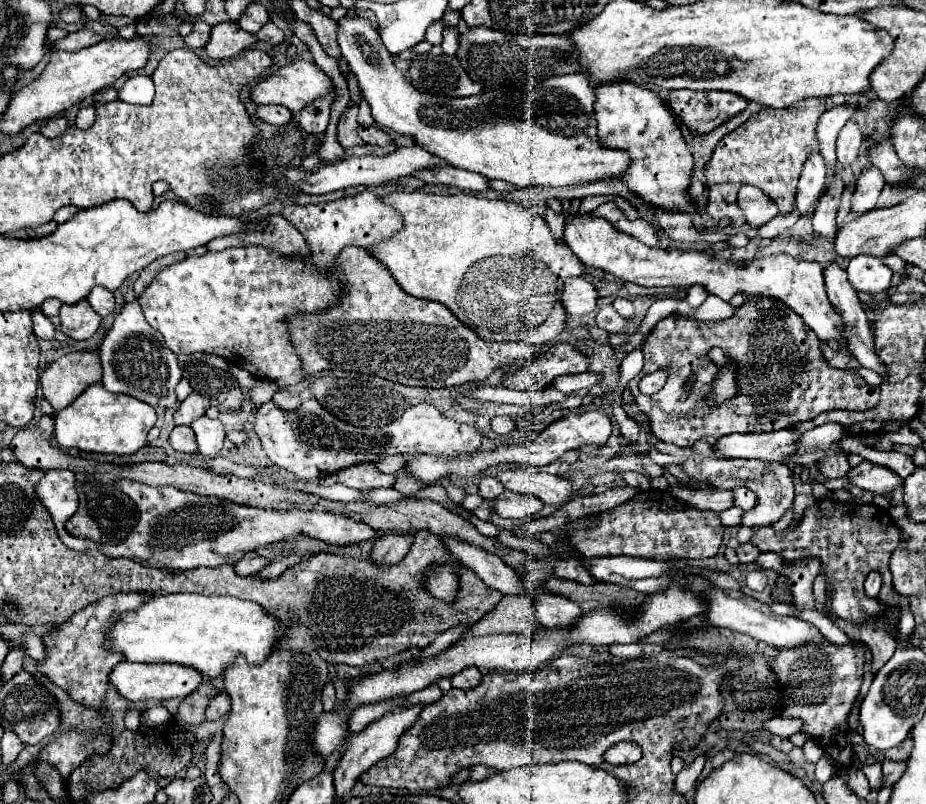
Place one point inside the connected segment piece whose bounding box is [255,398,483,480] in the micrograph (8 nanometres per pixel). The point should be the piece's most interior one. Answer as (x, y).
(311, 443)

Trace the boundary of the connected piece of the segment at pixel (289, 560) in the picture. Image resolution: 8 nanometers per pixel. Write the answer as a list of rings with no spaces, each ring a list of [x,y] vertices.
[[[292,554],[287,557],[283,557],[276,561],[273,561],[268,566],[259,571],[256,576],[261,580],[274,580],[278,578],[287,568],[293,567],[297,563],[306,560],[310,557],[309,554],[300,556],[298,554]]]

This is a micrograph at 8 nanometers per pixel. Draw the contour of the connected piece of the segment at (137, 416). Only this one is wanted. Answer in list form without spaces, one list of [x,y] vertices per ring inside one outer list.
[[[91,384],[67,408],[55,414],[55,440],[63,448],[101,454],[135,454],[147,444],[147,432],[155,426],[157,412],[127,394],[111,394],[103,384]]]

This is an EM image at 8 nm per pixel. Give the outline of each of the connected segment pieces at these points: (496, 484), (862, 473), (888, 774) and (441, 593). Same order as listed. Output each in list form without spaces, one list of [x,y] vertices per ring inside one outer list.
[[[483,478],[481,484],[479,484],[479,494],[481,494],[483,498],[487,498],[487,500],[497,498],[503,490],[505,490],[505,486],[503,486],[501,480],[497,480],[497,478]]]
[[[863,460],[859,466],[851,468],[849,478],[855,486],[873,492],[873,494],[891,494],[899,486],[903,486],[903,478],[885,466],[877,466],[873,462]]]
[[[885,760],[883,762],[883,786],[881,788],[893,786],[901,778],[903,770],[905,770],[905,762],[889,762],[889,760]]]
[[[447,566],[433,568],[433,572],[429,572],[429,580],[425,582],[425,586],[439,600],[453,600],[457,590],[457,574],[453,572],[453,568]]]

